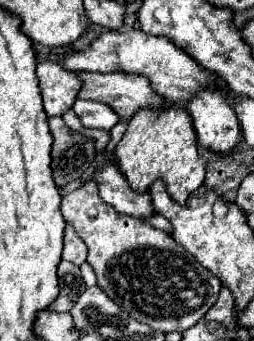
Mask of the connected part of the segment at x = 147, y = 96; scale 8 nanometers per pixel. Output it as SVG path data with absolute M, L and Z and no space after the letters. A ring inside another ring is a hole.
M77 72L83 82L77 98L95 100L111 106L119 118L131 118L135 110L145 106L165 106L163 98L151 94L149 80L145 76L127 76L127 74L93 74Z

